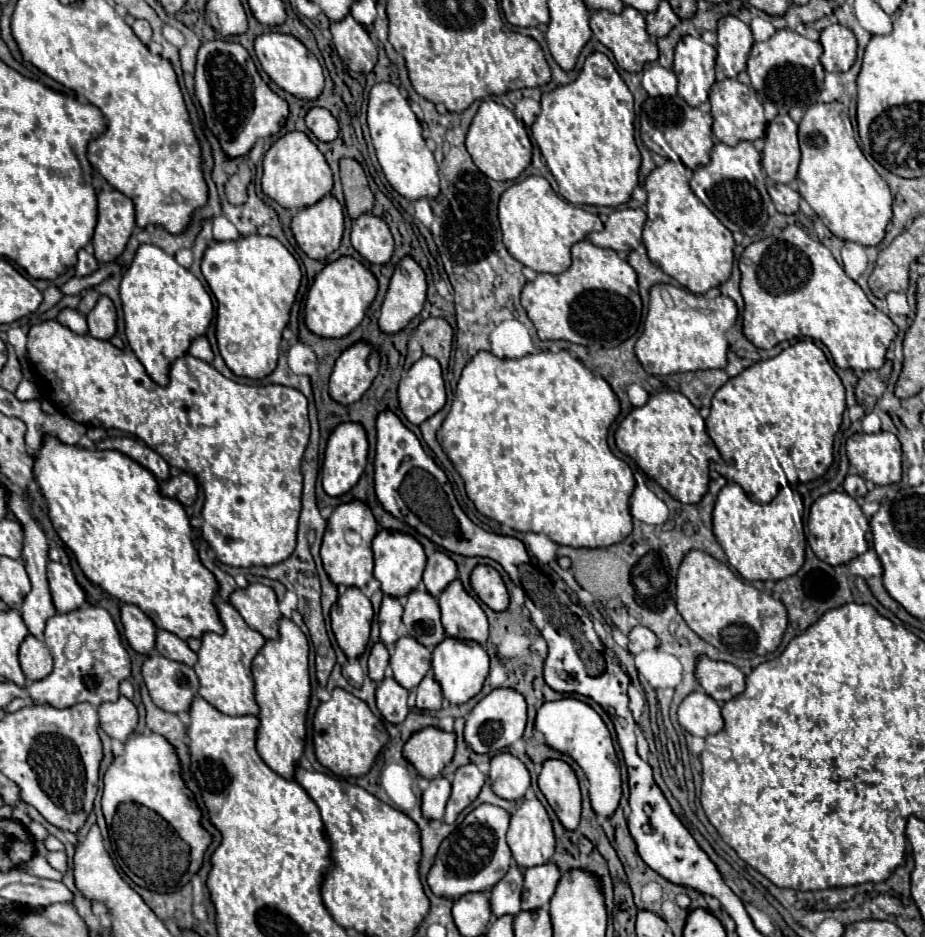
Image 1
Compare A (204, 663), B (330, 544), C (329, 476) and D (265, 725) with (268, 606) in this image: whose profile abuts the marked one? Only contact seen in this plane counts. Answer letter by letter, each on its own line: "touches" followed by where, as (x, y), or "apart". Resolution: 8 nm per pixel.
A: touches (245, 621)
B: apart
C: apart
D: touches (276, 629)

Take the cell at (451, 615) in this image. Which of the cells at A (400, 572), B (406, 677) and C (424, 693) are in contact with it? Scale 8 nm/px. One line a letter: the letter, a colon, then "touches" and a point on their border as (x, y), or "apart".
A: apart
B: apart
C: apart

